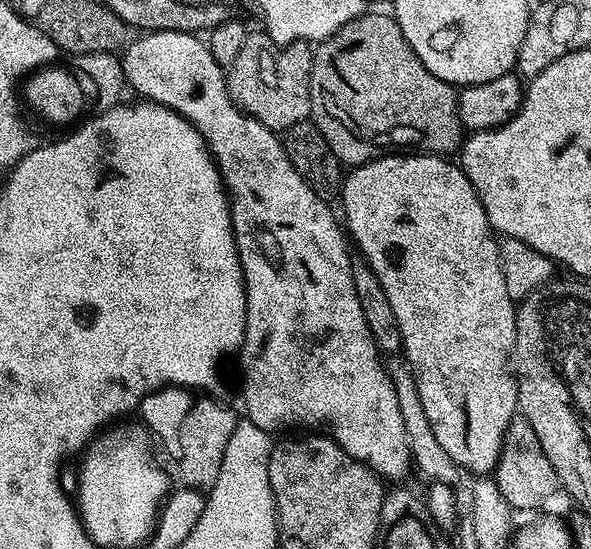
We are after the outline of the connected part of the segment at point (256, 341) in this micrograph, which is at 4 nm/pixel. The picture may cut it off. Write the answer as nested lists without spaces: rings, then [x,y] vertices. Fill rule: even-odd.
[[[156,30],[153,32],[143,33],[141,36],[138,36],[138,39],[136,39],[134,43],[133,42],[134,39],[125,47],[124,53],[126,53],[126,55],[122,54],[120,58],[122,74],[125,78],[125,85],[129,88],[131,86],[131,88],[138,93],[137,97],[139,99],[147,102],[158,102],[161,106],[166,106],[169,110],[175,110],[180,116],[187,118],[187,120],[196,127],[196,129],[200,132],[202,139],[206,141],[210,155],[214,157],[214,162],[218,165],[218,171],[222,174],[222,185],[226,187],[226,192],[230,200],[230,215],[232,216],[234,239],[238,245],[238,259],[242,265],[242,279],[246,285],[246,327],[244,328],[242,349],[236,358],[236,362],[239,362],[239,364],[242,365],[242,402],[246,405],[245,417],[249,420],[249,422],[256,424],[259,428],[267,432],[275,432],[274,430],[280,429],[281,426],[310,426],[306,428],[313,428],[315,431],[325,432],[329,435],[329,437],[334,439],[336,444],[340,444],[340,448],[344,448],[344,452],[348,452],[348,456],[352,456],[358,462],[365,462],[366,465],[369,466],[370,469],[383,480],[389,480],[389,478],[402,478],[406,473],[411,473],[412,463],[410,460],[410,449],[408,448],[408,440],[404,436],[404,419],[400,417],[400,404],[396,401],[396,388],[392,384],[392,380],[386,374],[386,367],[383,359],[380,357],[378,345],[374,342],[372,332],[368,328],[368,319],[364,316],[364,308],[362,307],[363,302],[359,299],[356,294],[356,289],[353,287],[352,255],[350,256],[349,252],[346,251],[346,246],[348,247],[348,238],[344,233],[343,227],[340,225],[339,219],[336,217],[335,211],[334,214],[330,211],[330,208],[332,208],[331,203],[329,201],[322,201],[320,196],[316,196],[316,193],[312,192],[312,188],[308,188],[308,184],[304,184],[304,180],[300,176],[300,172],[296,172],[296,168],[292,168],[292,164],[284,152],[281,137],[279,137],[275,131],[269,130],[269,128],[267,128],[264,124],[260,124],[260,120],[256,120],[252,116],[248,116],[241,108],[239,108],[239,106],[236,106],[233,102],[231,102],[230,94],[226,90],[226,70],[213,59],[209,45],[207,45],[207,43],[203,41],[199,35],[185,34],[184,32],[160,32],[159,30]]]

